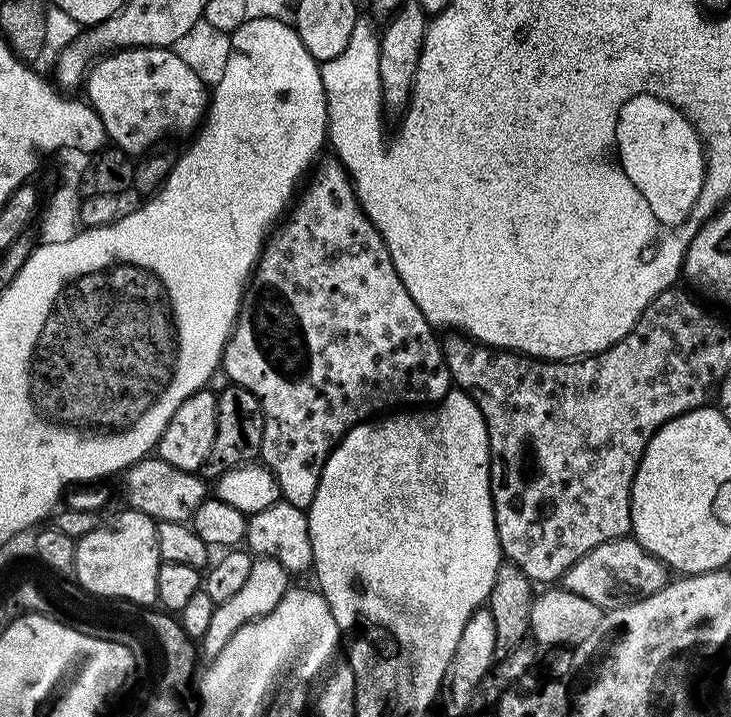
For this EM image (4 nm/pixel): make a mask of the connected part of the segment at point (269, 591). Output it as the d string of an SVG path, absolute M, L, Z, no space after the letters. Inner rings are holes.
M267 558L253 559L250 566L250 575L246 577L246 582L226 602L215 605L204 637L202 639L202 652L205 657L217 656L224 648L228 647L230 638L239 628L246 625L255 625L256 620L271 617L279 609L280 604L286 598L289 591L288 585L290 573L279 563L279 561ZM204 645L204 648L203 648Z

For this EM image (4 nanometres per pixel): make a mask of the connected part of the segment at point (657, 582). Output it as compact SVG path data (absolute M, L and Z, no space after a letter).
M621 538L594 546L584 556L578 557L562 577L563 587L601 606L617 603L616 588L624 592L636 592L632 594L641 597L662 590L669 582L669 569L651 556L635 538Z

